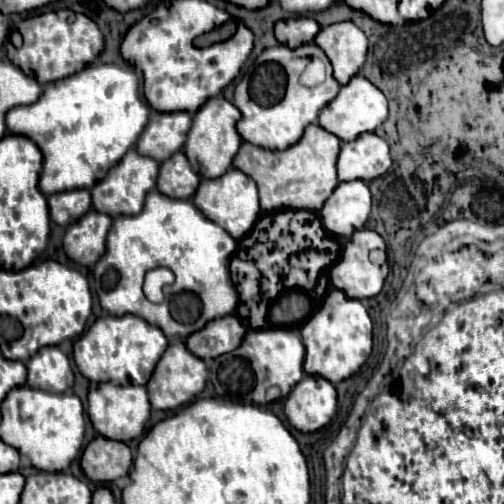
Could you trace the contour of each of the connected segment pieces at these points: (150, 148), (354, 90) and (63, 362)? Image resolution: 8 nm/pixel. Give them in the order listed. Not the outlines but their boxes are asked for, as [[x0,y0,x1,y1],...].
[[137,112,191,162],[319,74,387,140],[27,346,73,392]]

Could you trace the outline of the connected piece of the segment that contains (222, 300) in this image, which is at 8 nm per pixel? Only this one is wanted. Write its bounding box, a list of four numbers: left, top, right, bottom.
[93,190,239,338]

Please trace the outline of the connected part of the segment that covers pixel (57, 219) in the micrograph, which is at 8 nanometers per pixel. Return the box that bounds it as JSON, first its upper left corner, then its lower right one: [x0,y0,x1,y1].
[47,190,91,226]

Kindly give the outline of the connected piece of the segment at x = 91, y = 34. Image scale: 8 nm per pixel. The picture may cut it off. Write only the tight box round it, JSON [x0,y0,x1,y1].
[7,9,103,84]

